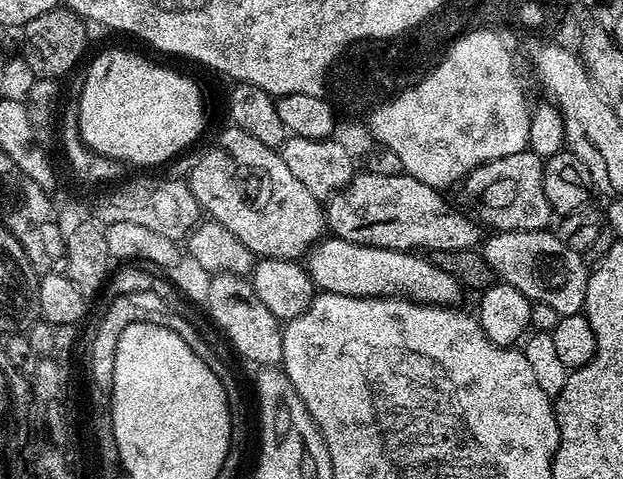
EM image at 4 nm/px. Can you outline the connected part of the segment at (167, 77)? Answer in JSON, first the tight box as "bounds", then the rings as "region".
{"bounds":[76,49,206,165],"region":[[[106,49],[91,63],[82,94],[77,94],[76,100],[79,103],[79,135],[83,144],[102,157],[126,165],[162,165],[172,160],[181,149],[188,148],[206,125],[202,93],[192,78],[126,49]]]}

